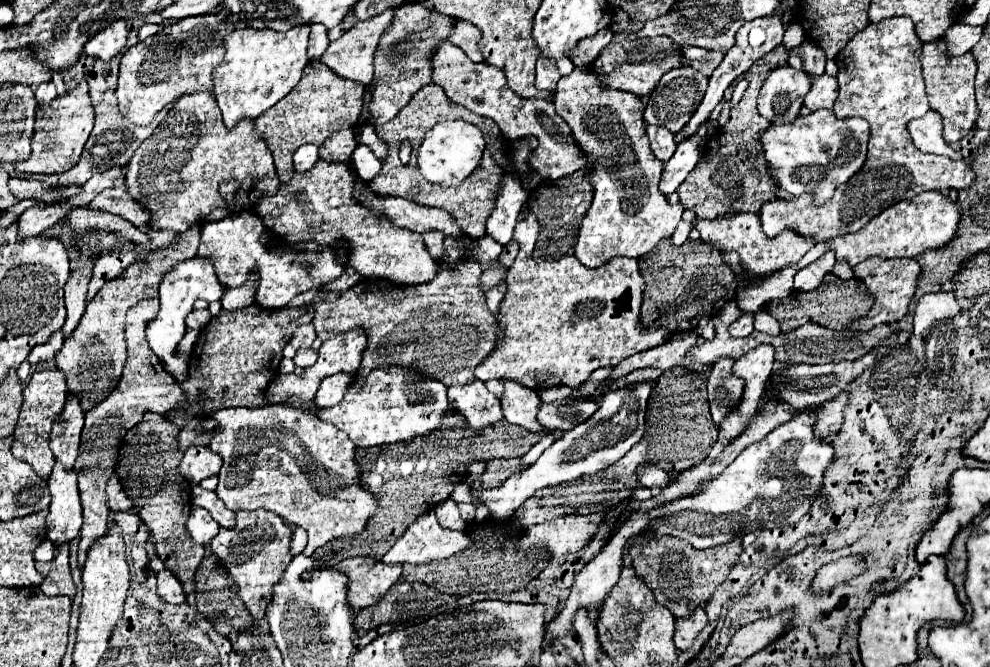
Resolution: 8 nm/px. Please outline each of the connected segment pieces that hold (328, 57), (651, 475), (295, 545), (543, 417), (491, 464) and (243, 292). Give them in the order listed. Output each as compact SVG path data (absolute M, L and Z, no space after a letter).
M388 9L388 11L384 11L384 13L380 13L380 15L372 17L372 19L356 23L340 39L330 41L330 45L322 53L320 61L324 61L324 65L328 65L336 75L368 85L372 81L372 77L374 77L374 53L376 53L378 41L380 41L382 33L386 31L386 27L392 23L392 19L394 19L394 9Z
M644 465L644 467L640 467L636 475L638 475L640 483L642 483L644 487L648 487L648 489L654 489L654 487L664 489L664 487L672 481L672 479L666 475L666 471L662 471L660 467L654 467L654 465Z
M292 527L292 531L294 531L294 535L292 535L290 551L292 551L292 555L298 555L306 547L306 531L302 527Z
M560 399L554 403L542 403L538 421L550 431L554 431L554 429L570 431L576 425L580 425L582 421L586 421L596 411L598 411L598 403L594 403L594 401Z
M494 459L494 461L488 461L488 467L482 473L482 483L488 485L488 487L500 487L500 483L504 483L506 477L518 475L526 467L528 465L524 465L520 459Z
M250 279L248 283L244 283L244 287L234 287L234 289L226 289L220 303L224 309L234 311L234 309L244 309L248 305L252 305L256 299L256 279Z

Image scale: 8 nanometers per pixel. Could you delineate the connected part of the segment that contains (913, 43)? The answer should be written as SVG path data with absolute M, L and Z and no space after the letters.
M892 17L884 19L880 23L870 23L864 31L856 33L848 45L838 53L836 65L838 65L838 99L834 103L836 117L862 117L870 123L870 145L868 145L868 159L862 165L862 169L848 181L844 187L838 187L834 191L834 197L828 199L824 205L814 205L812 195L800 195L792 201L784 199L772 199L770 203L764 203L760 209L760 221L764 233L772 239L784 229L798 231L798 235L810 237L814 241L828 241L846 233L860 231L870 219L874 219L882 209L910 199L916 193L930 191L930 189L966 189L972 179L974 171L970 165L962 161L954 161L948 157L938 155L926 155L918 151L906 131L906 123L914 117L922 117L928 111L928 97L924 91L924 77L922 77L922 65L920 65L920 53L922 53L922 41L918 39L914 31L914 23L908 17Z

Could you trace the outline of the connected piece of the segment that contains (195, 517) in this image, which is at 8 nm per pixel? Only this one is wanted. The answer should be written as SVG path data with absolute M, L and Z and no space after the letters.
M196 506L188 519L188 531L196 543L208 543L212 537L218 535L220 525L210 517L206 509Z

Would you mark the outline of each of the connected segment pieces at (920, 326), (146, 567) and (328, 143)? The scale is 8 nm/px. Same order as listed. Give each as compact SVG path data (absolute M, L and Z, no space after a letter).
M926 293L914 309L914 333L920 335L934 321L956 315L956 299L952 293Z
M132 547L132 561L134 561L134 581L144 583L150 575L150 553L144 547Z
M352 129L338 131L320 145L320 159L324 161L350 163L350 157L352 157Z

